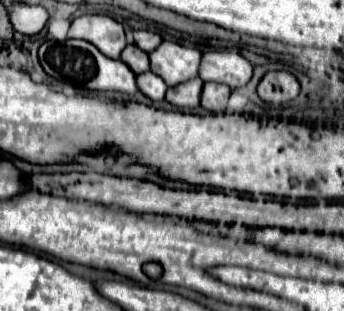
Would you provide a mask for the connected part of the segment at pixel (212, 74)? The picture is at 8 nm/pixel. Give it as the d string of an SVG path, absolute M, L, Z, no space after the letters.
M209 51L203 53L199 65L199 77L203 81L225 83L231 89L243 87L253 75L253 65L237 51Z

